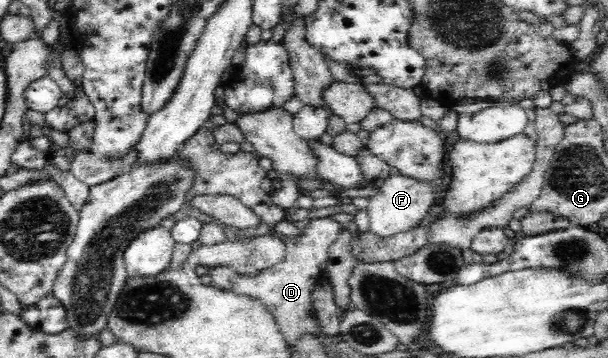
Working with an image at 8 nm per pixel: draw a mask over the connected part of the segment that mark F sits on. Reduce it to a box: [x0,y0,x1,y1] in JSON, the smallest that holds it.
[366,172,437,237]

